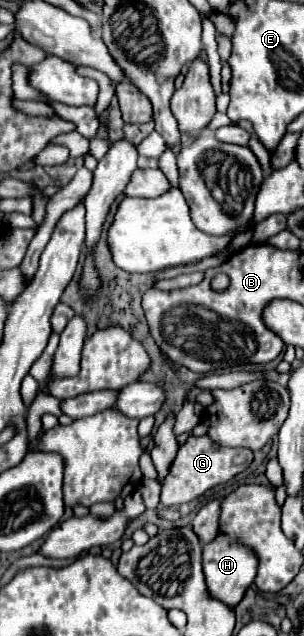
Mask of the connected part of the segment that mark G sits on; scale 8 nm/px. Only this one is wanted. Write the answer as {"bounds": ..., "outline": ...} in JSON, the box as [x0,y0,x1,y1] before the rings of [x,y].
{"bounds":[161,435,253,507],"outline":[[[191,435],[183,445],[179,445],[179,451],[171,463],[171,473],[167,473],[167,479],[163,479],[161,483],[161,503],[165,507],[179,507],[181,503],[193,501],[207,489],[225,483],[233,475],[247,469],[251,459],[253,459],[251,449],[227,449],[215,445],[211,439],[207,439],[207,435],[205,437]]]}

